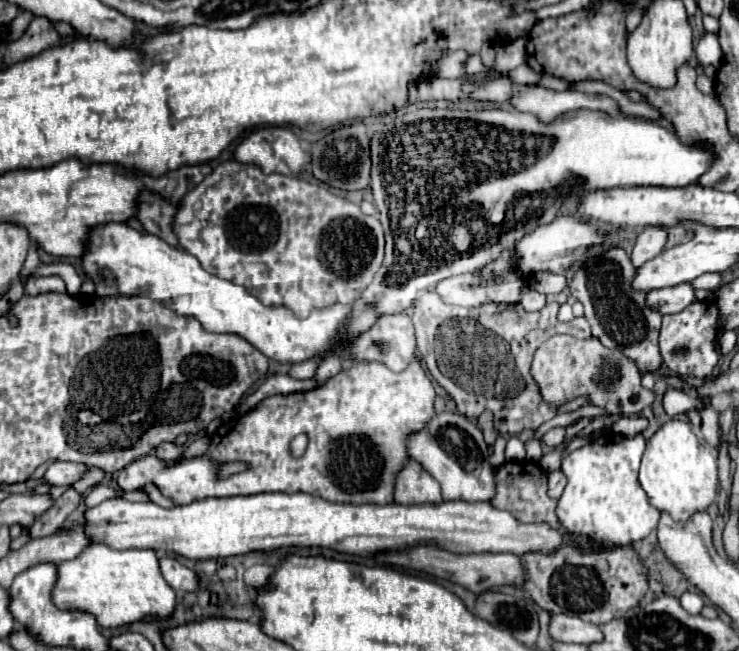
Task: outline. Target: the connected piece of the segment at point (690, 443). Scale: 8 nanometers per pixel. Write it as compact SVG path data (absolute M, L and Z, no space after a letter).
M670 420L648 440L638 482L654 508L682 522L688 520L694 512L706 510L714 502L718 492L716 460L716 450L698 438L688 422Z

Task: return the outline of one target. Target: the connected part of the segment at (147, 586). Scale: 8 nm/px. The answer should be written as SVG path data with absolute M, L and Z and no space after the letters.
M92 544L78 560L58 564L54 604L58 608L90 612L102 628L118 628L142 620L148 614L168 618L176 606L176 592L162 578L154 550L112 550L104 544Z

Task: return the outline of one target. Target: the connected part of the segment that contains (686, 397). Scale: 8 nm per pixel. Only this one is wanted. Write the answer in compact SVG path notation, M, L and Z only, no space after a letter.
M668 388L664 398L662 398L662 406L664 406L668 416L676 416L676 414L682 414L682 412L688 412L688 410L698 410L700 402L694 394L686 394L686 392Z

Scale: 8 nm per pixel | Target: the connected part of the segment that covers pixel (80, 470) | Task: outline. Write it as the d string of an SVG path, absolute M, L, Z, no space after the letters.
M52 462L44 474L44 480L52 486L72 486L88 470L88 464L70 464L70 462Z

